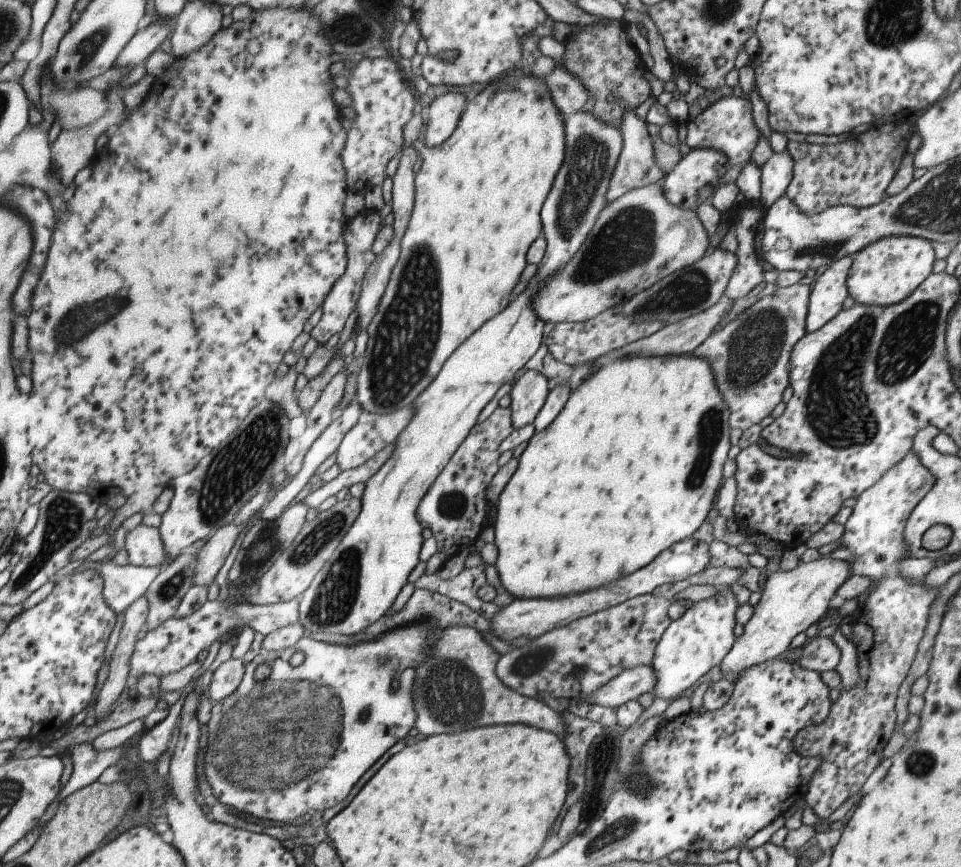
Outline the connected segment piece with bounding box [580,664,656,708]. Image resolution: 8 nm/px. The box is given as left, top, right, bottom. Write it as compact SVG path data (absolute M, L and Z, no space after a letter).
M652 664L636 666L620 672L614 680L610 680L606 686L602 686L600 690L596 690L594 694L590 694L580 702L585 700L590 704L616 708L628 700L636 700L644 693L652 693L654 686L656 686L656 672Z

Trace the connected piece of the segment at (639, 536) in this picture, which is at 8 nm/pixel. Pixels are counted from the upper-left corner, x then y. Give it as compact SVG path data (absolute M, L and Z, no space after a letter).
M680 354L680 356L656 356L656 358L652 358L652 356L648 356L648 358L632 356L632 358L620 358L620 360L616 358L612 364L602 366L602 368L598 367L594 370L588 379L581 382L572 394L569 394L568 400L566 400L566 404L564 404L564 408L562 408L562 412L552 420L552 424L550 424L546 430L542 430L542 432L535 432L534 436L530 438L528 446L519 457L516 472L514 472L512 478L510 478L505 489L500 493L500 496L498 496L497 516L494 528L496 536L495 544L498 548L499 555L495 562L495 568L496 572L498 572L498 578L500 578L502 586L504 586L504 590L506 590L508 594L512 594L515 599L546 598L546 596L548 596L548 598L558 598L558 596L570 596L570 594L580 594L580 592L596 590L596 588L608 586L610 582L620 580L620 578L624 578L624 576L634 574L636 570L648 566L648 564L650 564L650 562L652 562L662 550L666 550L666 548L670 548L673 544L682 542L682 540L685 540L686 538L690 538L692 534L704 524L704 520L708 518L708 512L713 508L716 493L724 479L722 477L723 467L728 459L728 452L732 446L730 444L730 430L732 430L732 428L730 428L730 414L732 414L732 412L730 412L730 408L728 408L728 404L726 404L722 392L720 392L718 386L716 386L712 366L708 364L708 360L704 360L704 358L696 358L696 356L692 356L692 354Z

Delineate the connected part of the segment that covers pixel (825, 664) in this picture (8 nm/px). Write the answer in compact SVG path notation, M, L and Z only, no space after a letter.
M817 636L804 644L804 650L798 658L798 664L808 670L826 672L835 670L840 662L841 650L834 643L831 636Z

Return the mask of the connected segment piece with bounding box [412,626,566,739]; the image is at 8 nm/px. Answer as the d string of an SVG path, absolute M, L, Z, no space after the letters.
M445 626L443 628L442 636L434 642L434 646L430 648L430 654L428 654L428 660L424 662L422 666L415 668L416 676L414 676L414 686L412 686L412 700L414 700L414 710L416 710L416 730L424 736L432 736L434 734L454 734L454 732L462 732L462 730L470 730L470 728L480 728L480 726L494 726L494 724L524 724L528 726L534 726L536 728L542 728L542 730L548 730L548 732L554 732L557 736L563 739L563 730L566 730L566 724L562 724L562 718L557 711L552 710L552 707L544 702L534 699L533 697L522 696L518 692L514 692L512 688L508 688L506 684L500 682L498 674L496 674L496 665L500 660L501 655L495 651L492 646L485 641L480 632L469 626Z

